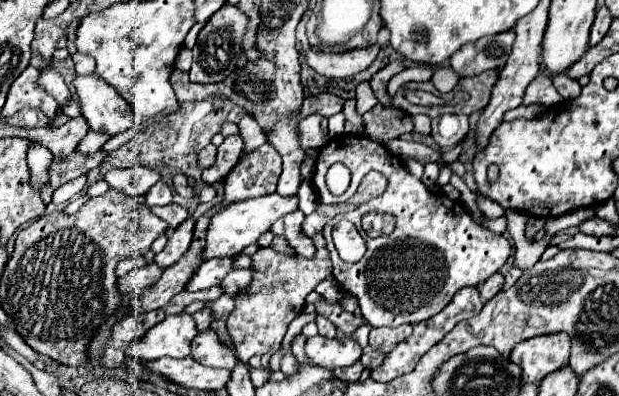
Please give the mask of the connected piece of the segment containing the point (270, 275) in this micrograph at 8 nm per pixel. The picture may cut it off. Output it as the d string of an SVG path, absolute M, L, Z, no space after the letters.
M317 233L313 243L317 249L313 259L305 259L301 255L283 255L271 247L259 249L255 255L251 255L253 279L246 289L235 295L235 309L227 319L227 331L241 361L251 359L253 355L277 353L289 323L303 313L305 297L317 287L319 281L331 275L331 259L329 251L325 249L325 237Z

